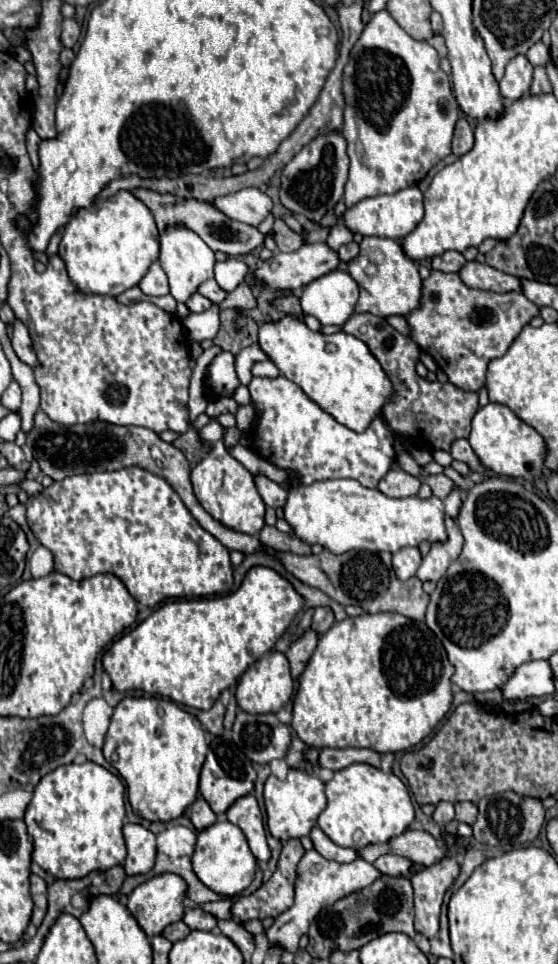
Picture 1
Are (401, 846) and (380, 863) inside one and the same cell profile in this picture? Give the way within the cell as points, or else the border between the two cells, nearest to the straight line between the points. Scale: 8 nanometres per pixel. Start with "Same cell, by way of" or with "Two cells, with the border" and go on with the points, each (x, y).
Two cells, with the border (374, 863), (375, 860), (379, 858), (379, 856), (384, 856), (385, 854), (394, 854), (411, 860), (411, 862), (413, 862), (414, 865)

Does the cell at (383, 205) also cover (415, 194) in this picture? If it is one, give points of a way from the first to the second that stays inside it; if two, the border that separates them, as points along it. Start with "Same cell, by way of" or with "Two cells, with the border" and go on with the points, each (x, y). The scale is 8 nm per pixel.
Same cell, by way of (399, 196)

